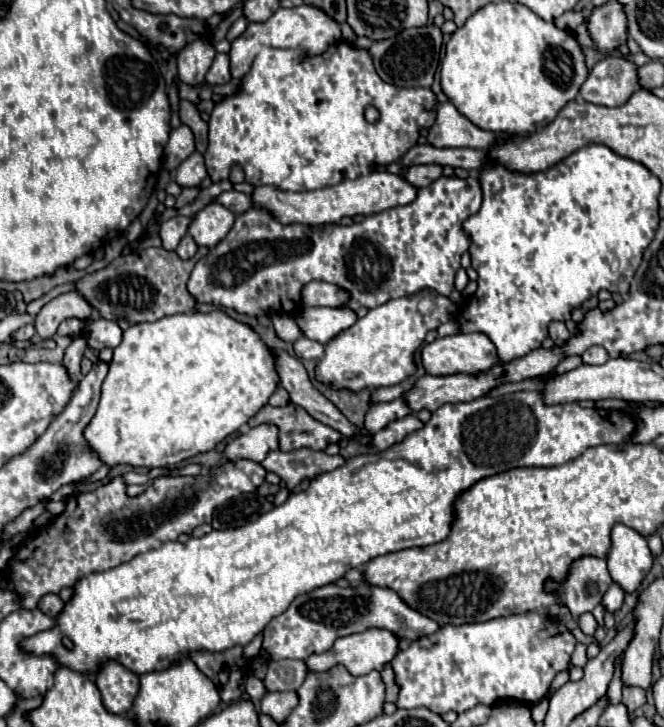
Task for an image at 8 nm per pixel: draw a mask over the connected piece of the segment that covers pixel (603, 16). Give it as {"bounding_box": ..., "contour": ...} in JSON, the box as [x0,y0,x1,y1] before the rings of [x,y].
{"bounding_box":[588,1,628,53],"contour":[[[612,1],[604,7],[594,9],[592,17],[588,19],[588,31],[598,51],[606,53],[610,49],[616,49],[618,43],[624,43],[628,37],[626,17],[622,13],[622,7],[616,1]]]}

